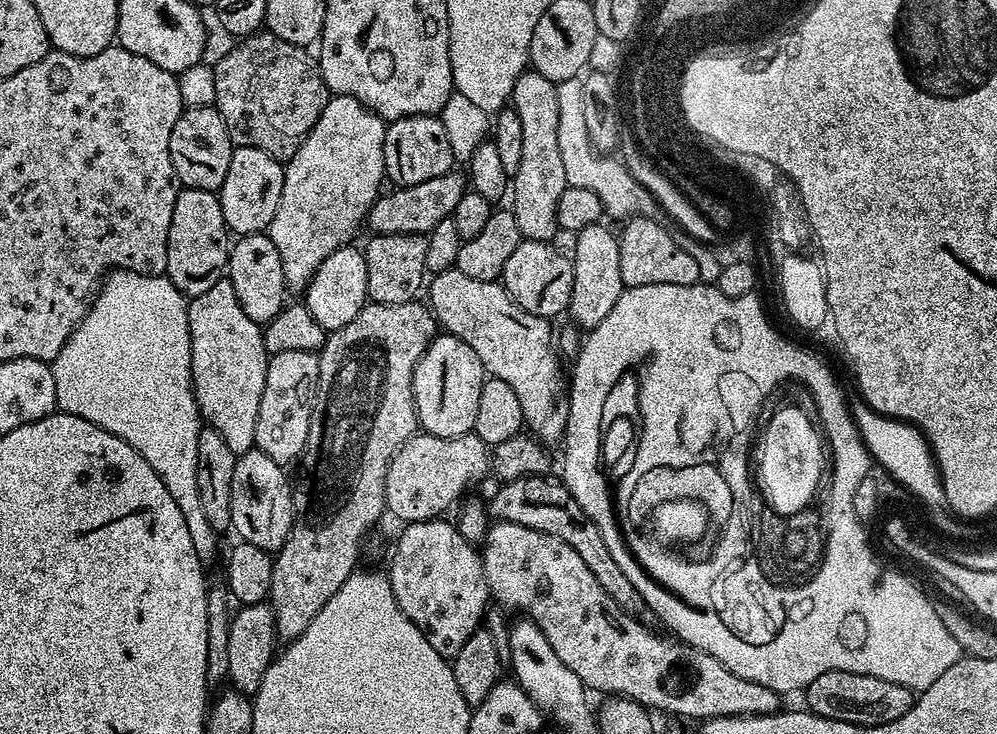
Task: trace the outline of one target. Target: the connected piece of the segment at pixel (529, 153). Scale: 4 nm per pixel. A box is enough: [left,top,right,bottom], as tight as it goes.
[510,70,569,241]

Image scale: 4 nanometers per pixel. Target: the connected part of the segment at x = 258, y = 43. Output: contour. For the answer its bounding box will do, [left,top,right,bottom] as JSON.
[214,30,330,162]

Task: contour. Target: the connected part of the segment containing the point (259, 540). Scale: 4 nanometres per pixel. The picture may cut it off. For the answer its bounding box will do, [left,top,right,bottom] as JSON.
[230,450,292,553]

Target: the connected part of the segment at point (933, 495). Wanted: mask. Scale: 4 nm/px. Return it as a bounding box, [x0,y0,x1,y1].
[848,396,946,512]

